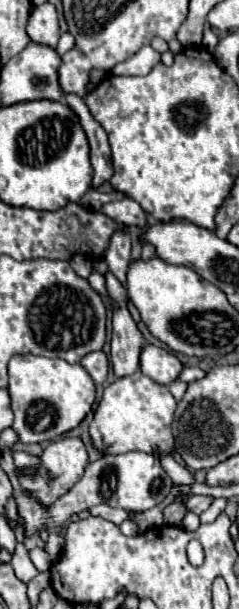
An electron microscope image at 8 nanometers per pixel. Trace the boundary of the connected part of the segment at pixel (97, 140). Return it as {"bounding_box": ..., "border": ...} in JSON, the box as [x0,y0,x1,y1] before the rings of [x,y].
{"bounding_box":[64,95,114,189],"border":[[[66,95],[64,101],[72,107],[72,111],[80,117],[80,123],[88,135],[90,141],[90,159],[94,167],[94,179],[92,185],[94,189],[100,189],[104,183],[110,181],[110,175],[114,175],[112,169],[112,159],[110,159],[110,145],[108,145],[108,135],[104,127],[90,115],[86,103],[78,95]]]}

